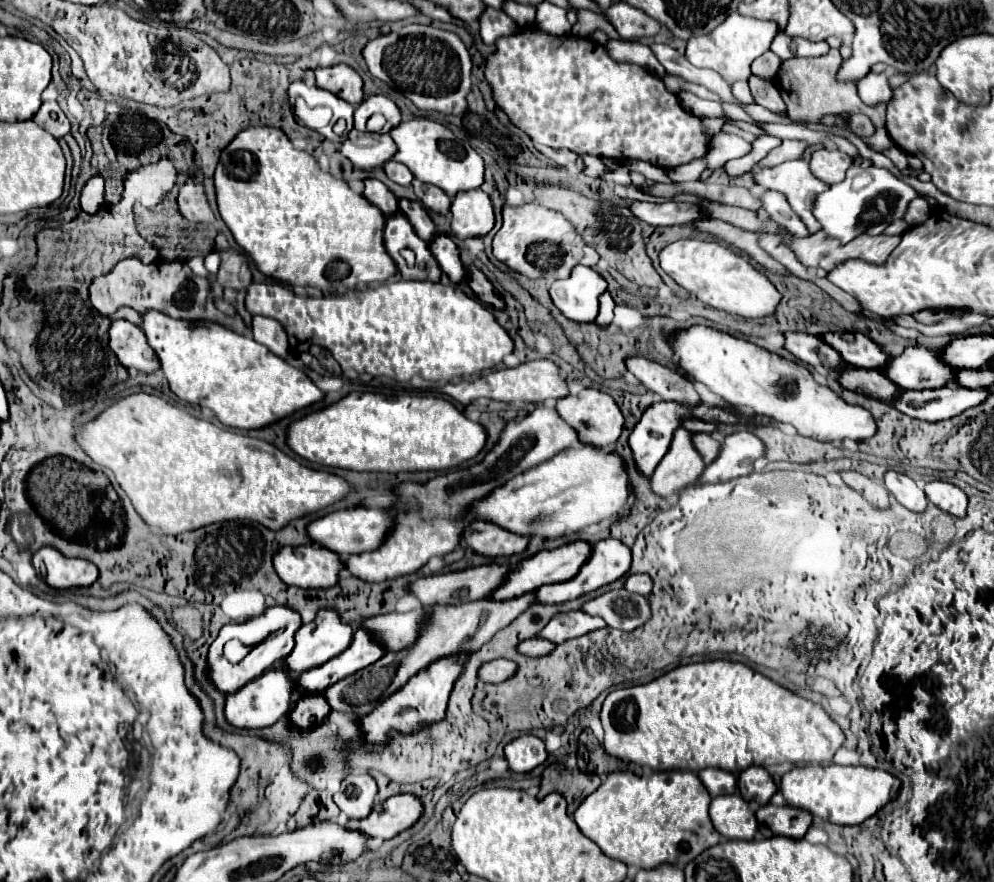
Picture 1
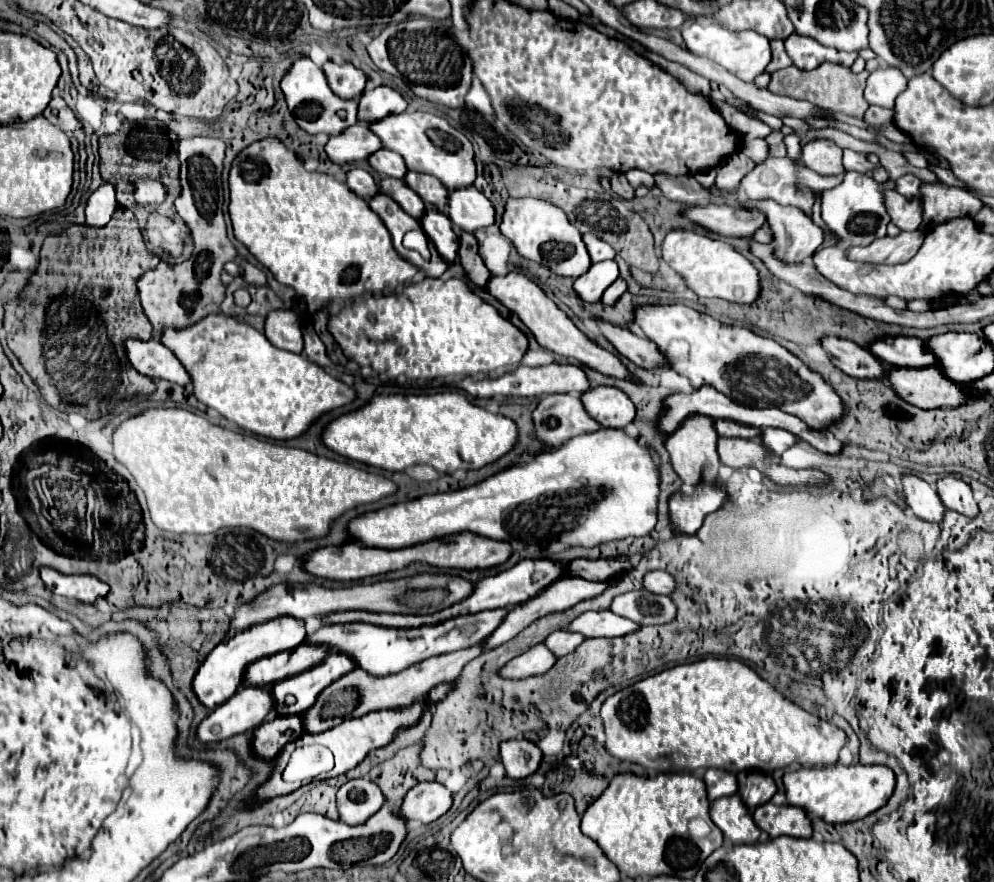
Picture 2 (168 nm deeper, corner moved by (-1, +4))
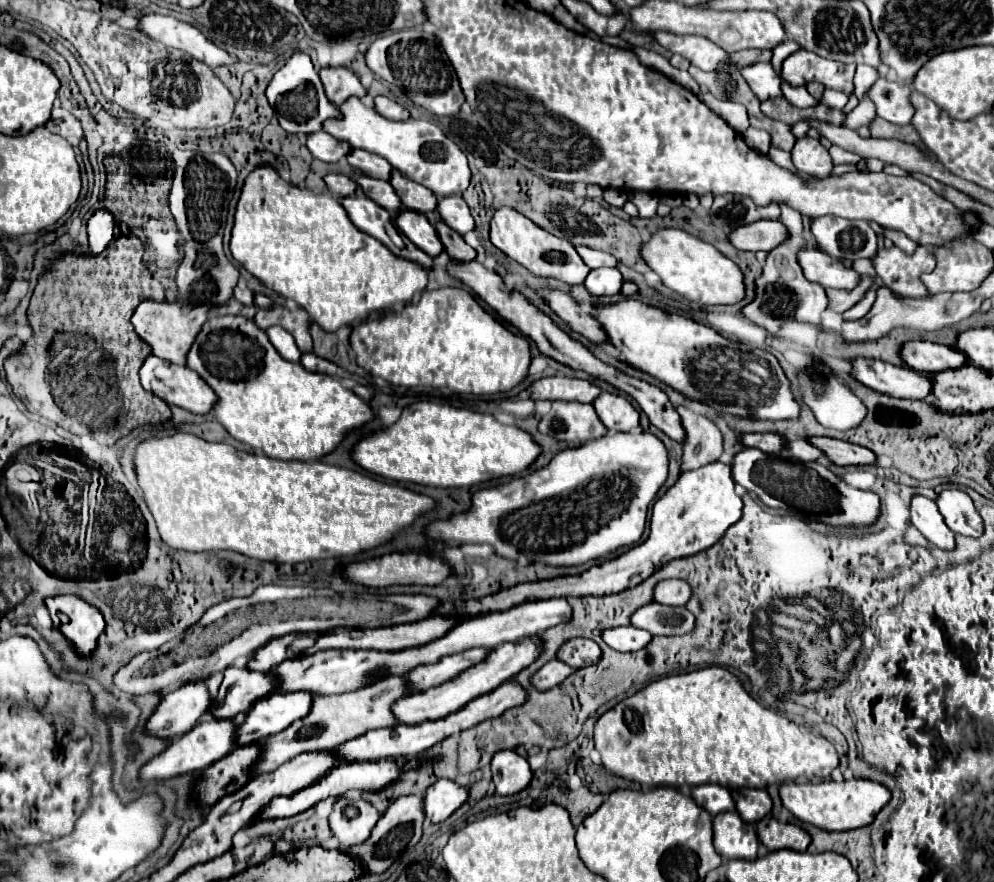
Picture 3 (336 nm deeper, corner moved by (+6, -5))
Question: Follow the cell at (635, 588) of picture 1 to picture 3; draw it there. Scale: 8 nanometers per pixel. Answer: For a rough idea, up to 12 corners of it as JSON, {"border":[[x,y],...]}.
{"border":[[663,580],[655,588],[655,602],[685,606],[691,586],[685,580]]}

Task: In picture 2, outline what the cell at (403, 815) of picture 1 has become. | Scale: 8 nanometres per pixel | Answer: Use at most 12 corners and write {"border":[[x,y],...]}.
{"border":[[436,781],[418,783],[402,799],[404,821],[432,823],[452,805]]}

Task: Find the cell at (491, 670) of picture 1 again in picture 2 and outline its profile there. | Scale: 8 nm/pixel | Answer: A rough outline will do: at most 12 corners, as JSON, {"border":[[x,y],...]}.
{"border":[[540,643],[510,659],[498,675],[526,679],[546,673],[556,657]]}

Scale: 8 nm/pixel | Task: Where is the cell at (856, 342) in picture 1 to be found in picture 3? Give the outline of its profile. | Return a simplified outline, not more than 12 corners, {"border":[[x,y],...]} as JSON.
{"border":[[907,342],[901,356],[927,374],[961,368],[967,356],[953,346]]}

